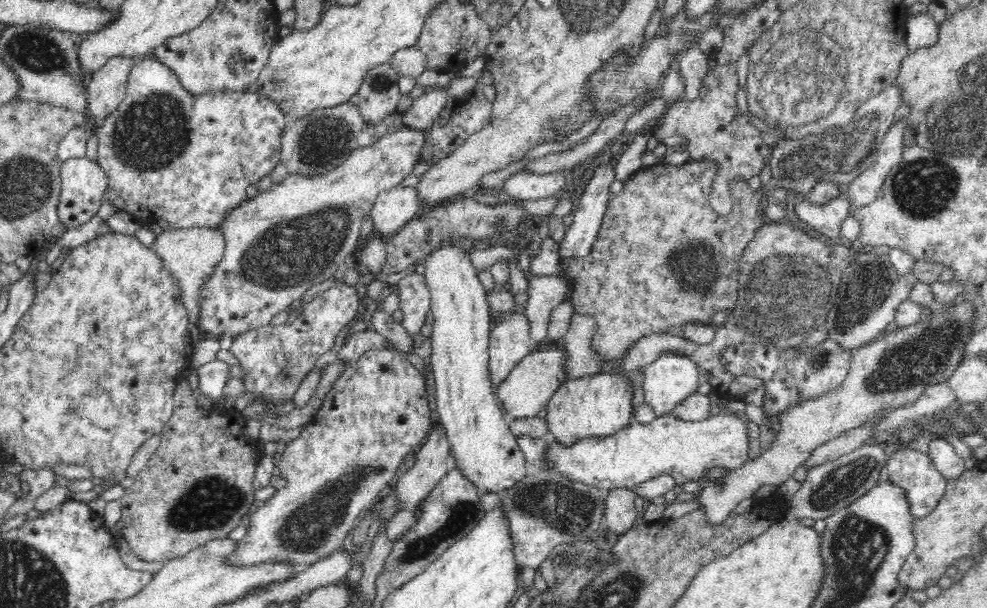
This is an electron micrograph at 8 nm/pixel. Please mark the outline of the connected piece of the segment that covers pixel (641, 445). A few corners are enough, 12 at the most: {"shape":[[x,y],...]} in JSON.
{"shape":[[671,413],[572,446],[550,468],[588,486],[678,486],[747,458],[746,422]]}

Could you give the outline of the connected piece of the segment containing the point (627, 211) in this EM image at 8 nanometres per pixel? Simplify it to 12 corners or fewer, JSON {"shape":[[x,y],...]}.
{"shape":[[715,162],[637,170],[561,264],[596,351],[739,297]]}

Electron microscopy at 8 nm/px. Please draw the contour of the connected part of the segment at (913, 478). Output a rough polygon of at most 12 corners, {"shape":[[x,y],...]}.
{"shape":[[900,443],[883,479],[904,491],[912,519],[928,516],[946,479],[928,453]]}

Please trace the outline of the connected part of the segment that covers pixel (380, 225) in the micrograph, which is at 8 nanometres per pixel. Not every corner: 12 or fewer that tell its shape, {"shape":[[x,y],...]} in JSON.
{"shape":[[415,189],[381,192],[370,209],[385,241],[419,214]]}

